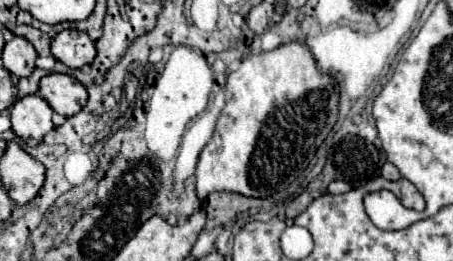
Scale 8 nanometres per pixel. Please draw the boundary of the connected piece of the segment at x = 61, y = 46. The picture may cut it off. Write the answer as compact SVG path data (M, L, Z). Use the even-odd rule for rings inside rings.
M63 30L51 40L51 54L69 68L81 68L95 58L95 44L81 30Z

